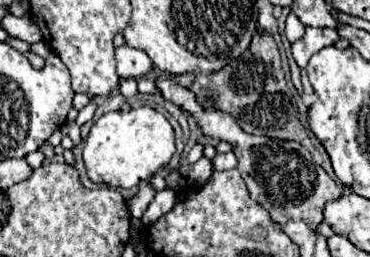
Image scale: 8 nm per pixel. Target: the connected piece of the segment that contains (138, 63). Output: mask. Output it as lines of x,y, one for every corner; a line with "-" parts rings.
128,46
116,50
116,62
120,78
142,78
152,74
154,70
154,64
146,52

